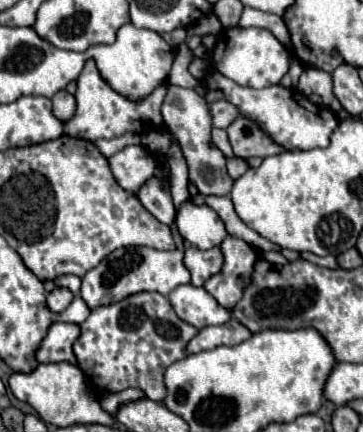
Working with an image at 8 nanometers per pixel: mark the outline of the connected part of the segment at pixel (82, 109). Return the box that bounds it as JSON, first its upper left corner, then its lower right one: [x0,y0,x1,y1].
[64,61,166,139]

